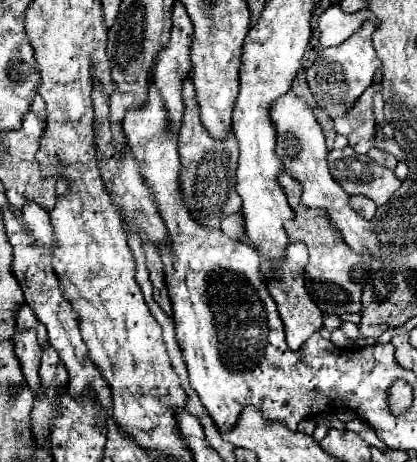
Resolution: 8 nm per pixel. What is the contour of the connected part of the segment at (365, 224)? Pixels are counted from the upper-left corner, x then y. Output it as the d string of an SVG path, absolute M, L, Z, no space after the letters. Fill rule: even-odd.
M288 92L286 96L282 96L274 102L274 106L270 108L270 114L272 114L272 122L276 124L276 130L278 130L278 144L276 144L278 158L284 160L284 172L294 176L304 186L302 202L310 208L324 208L330 216L332 224L340 230L340 234L344 236L344 240L350 248L354 248L356 252L368 250L372 256L382 258L384 250L380 244L376 244L376 234L370 232L370 220L364 220L350 208L350 204L348 204L350 196L330 176L328 162L326 162L328 150L324 144L324 134L312 114L312 110L306 106L306 102L302 98L298 98L294 92Z

